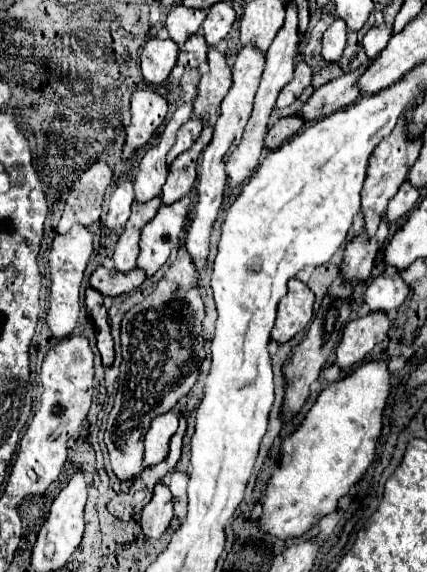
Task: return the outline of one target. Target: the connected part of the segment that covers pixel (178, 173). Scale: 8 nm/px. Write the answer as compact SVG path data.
M205 128L201 136L193 142L193 146L175 158L175 162L169 168L167 182L163 186L163 204L173 204L179 198L191 194L195 178L197 178L197 158L205 150L205 146L211 142L213 128Z

